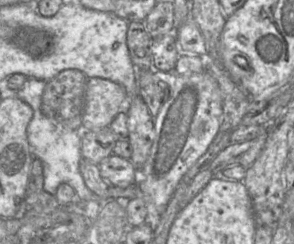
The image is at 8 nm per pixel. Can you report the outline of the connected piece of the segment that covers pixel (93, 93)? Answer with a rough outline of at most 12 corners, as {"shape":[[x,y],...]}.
{"shape":[[87,79],[82,131],[110,127],[130,97],[111,80]]}

